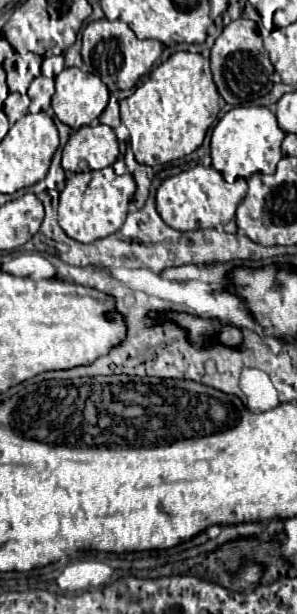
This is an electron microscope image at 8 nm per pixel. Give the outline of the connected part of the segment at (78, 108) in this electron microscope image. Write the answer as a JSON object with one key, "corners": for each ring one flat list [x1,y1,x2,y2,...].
{"corners":[[65,68,55,76,51,108,55,116,73,130,99,118,107,102,109,90,97,76,83,72,81,68]]}

